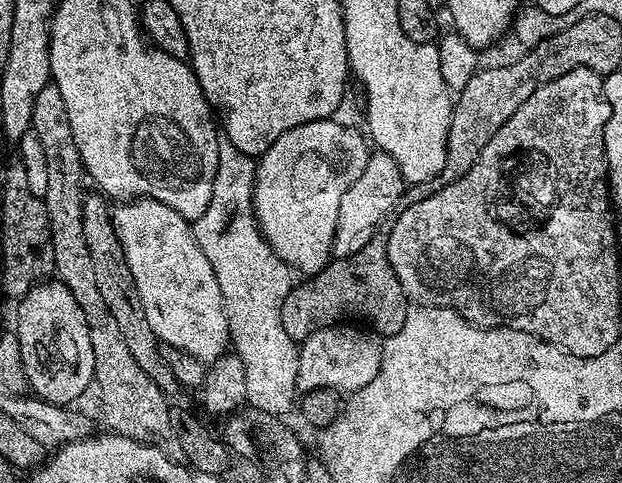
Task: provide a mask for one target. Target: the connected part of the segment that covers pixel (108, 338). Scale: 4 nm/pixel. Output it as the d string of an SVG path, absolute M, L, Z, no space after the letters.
M54 85L44 86L42 91L34 97L34 113L32 114L31 134L42 141L42 154L46 157L46 193L43 201L46 205L46 213L50 217L50 241L54 249L54 275L59 282L78 301L82 313L86 317L86 325L90 329L90 345L94 348L94 376L95 390L100 390L100 411L104 414L104 423L109 432L125 435L139 443L148 443L157 447L168 459L177 461L184 459L182 445L178 445L178 437L174 437L174 429L170 425L170 403L167 403L165 392L161 391L152 379L138 369L138 361L130 354L126 340L114 325L114 317L110 317L110 309L106 309L106 301L102 301L102 293L98 293L98 285L94 285L94 265L90 262L90 249L86 249L86 233L82 233L82 205L85 192L80 185L86 181L84 162L80 159L78 149L74 145L74 133L70 133L70 121L66 117L66 107L62 101L62 95Z

